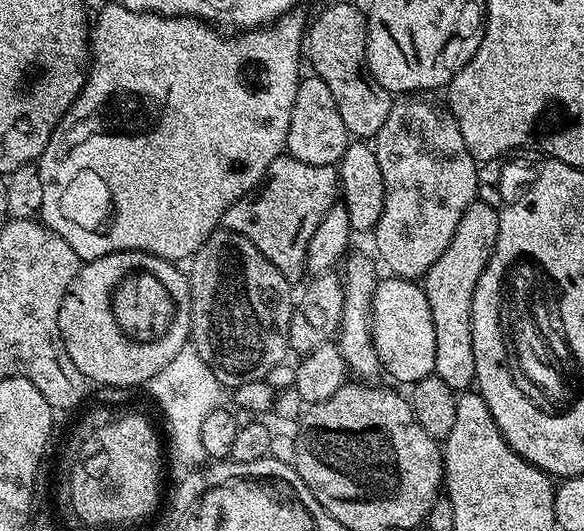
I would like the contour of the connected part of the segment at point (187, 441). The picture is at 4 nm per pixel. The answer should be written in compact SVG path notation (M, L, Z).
M187 346L183 350L179 350L179 354L175 354L175 358L171 358L171 362L167 362L167 366L163 366L163 370L159 370L159 374L155 374L148 380L148 388L150 394L157 399L157 404L161 407L166 422L169 423L168 455L170 452L181 464L204 465L207 457L203 450L203 421L207 419L207 414L211 414L211 410L215 410L222 403L221 392L223 393L223 385L217 381L215 374L211 374L211 366L207 366L207 362L203 362L203 358L199 358L199 354L193 347Z

